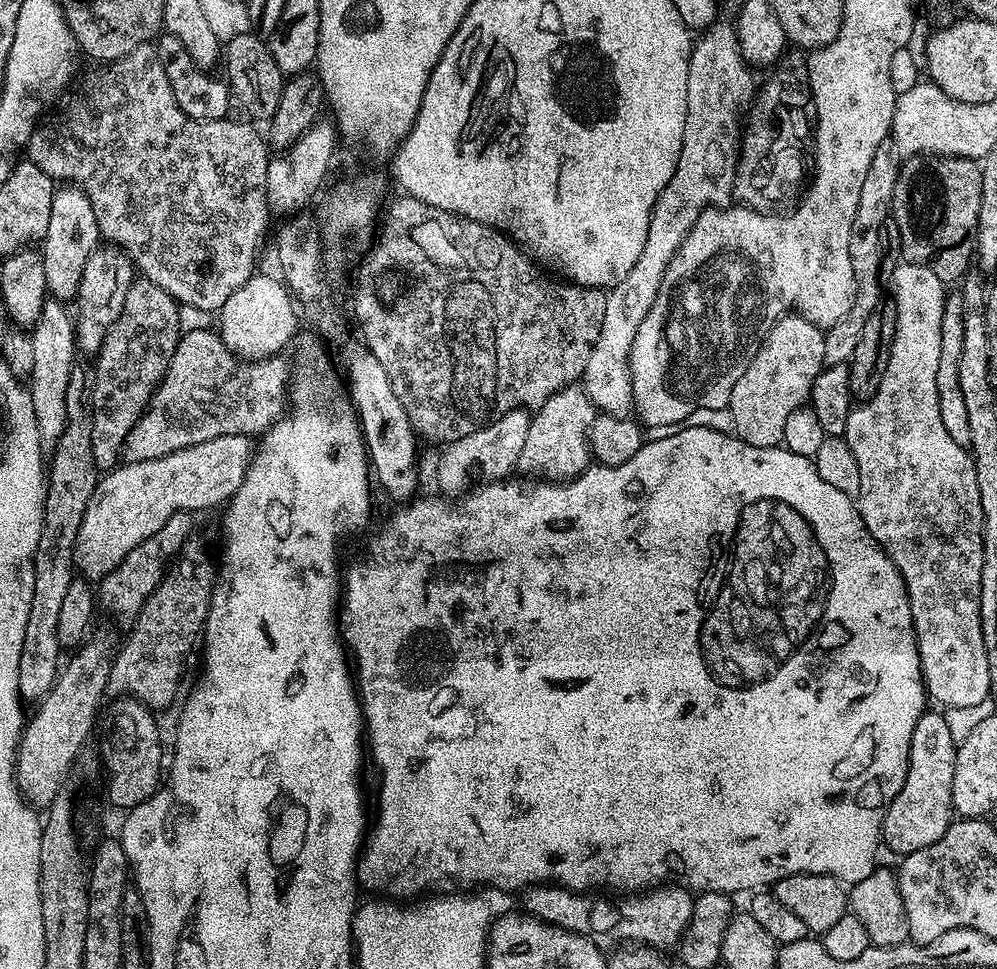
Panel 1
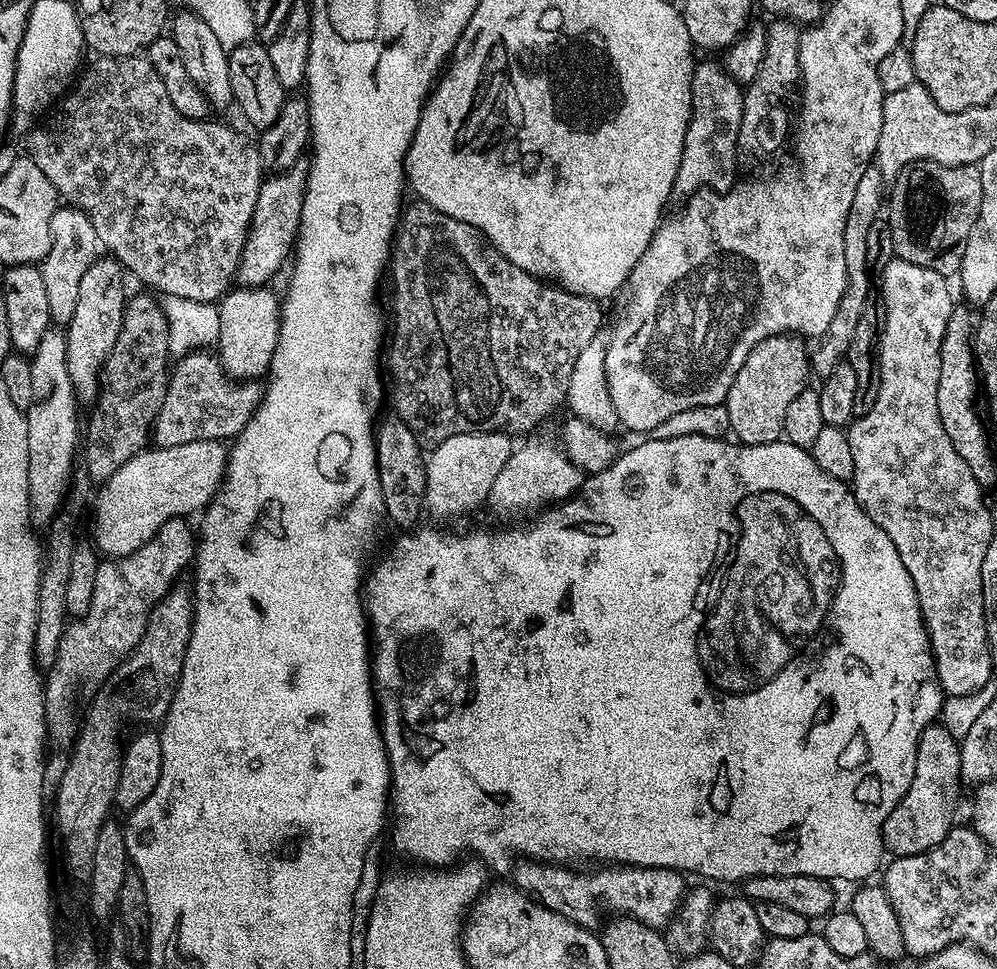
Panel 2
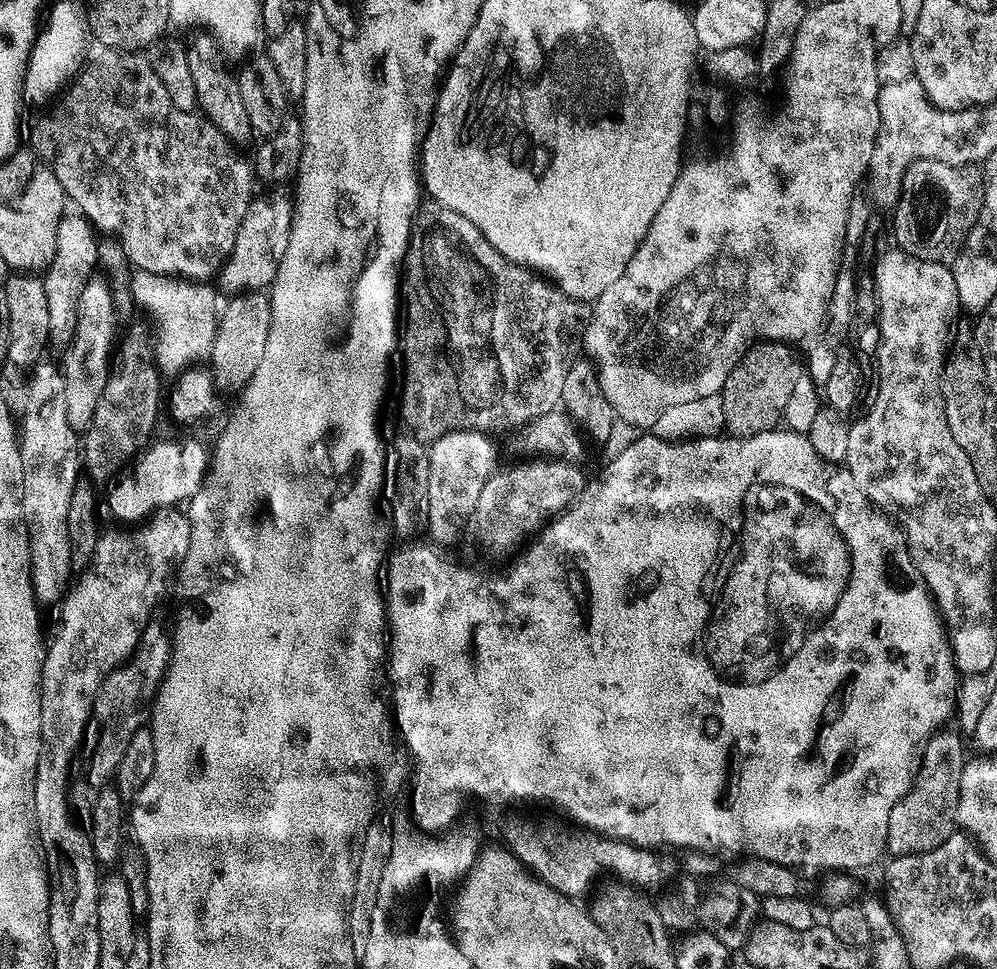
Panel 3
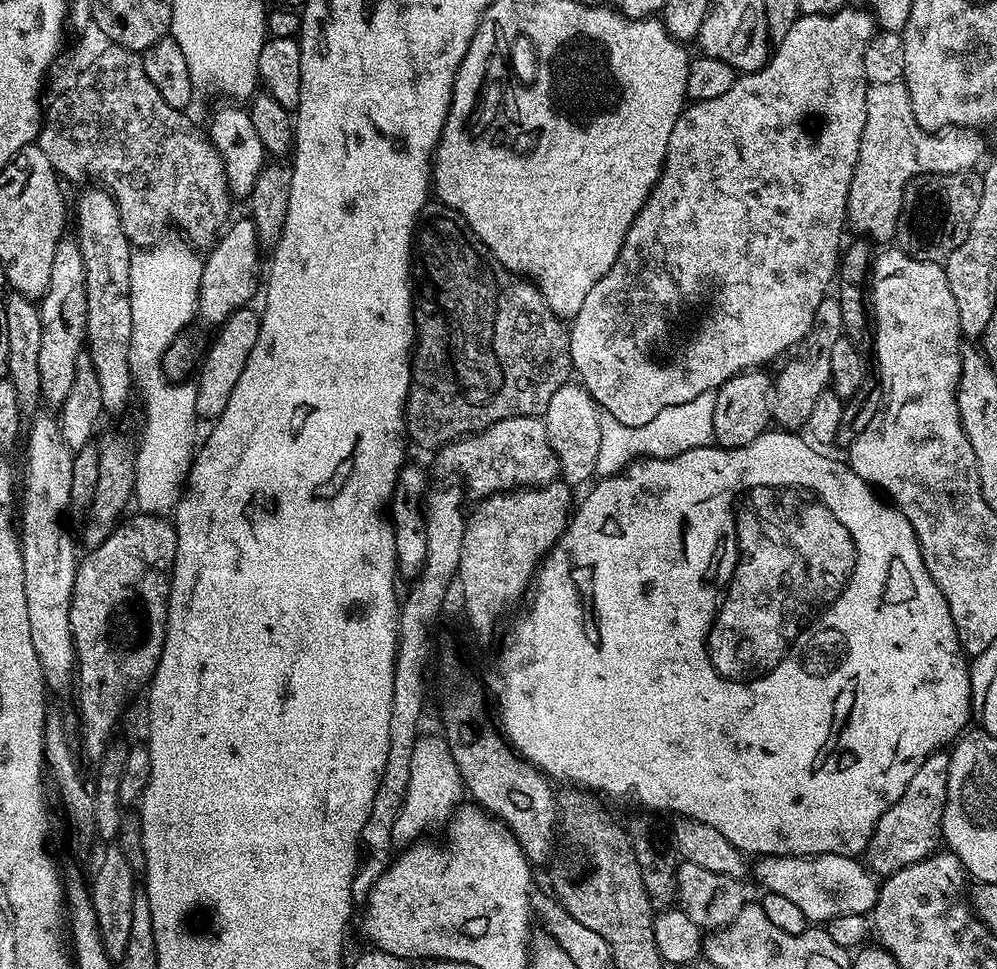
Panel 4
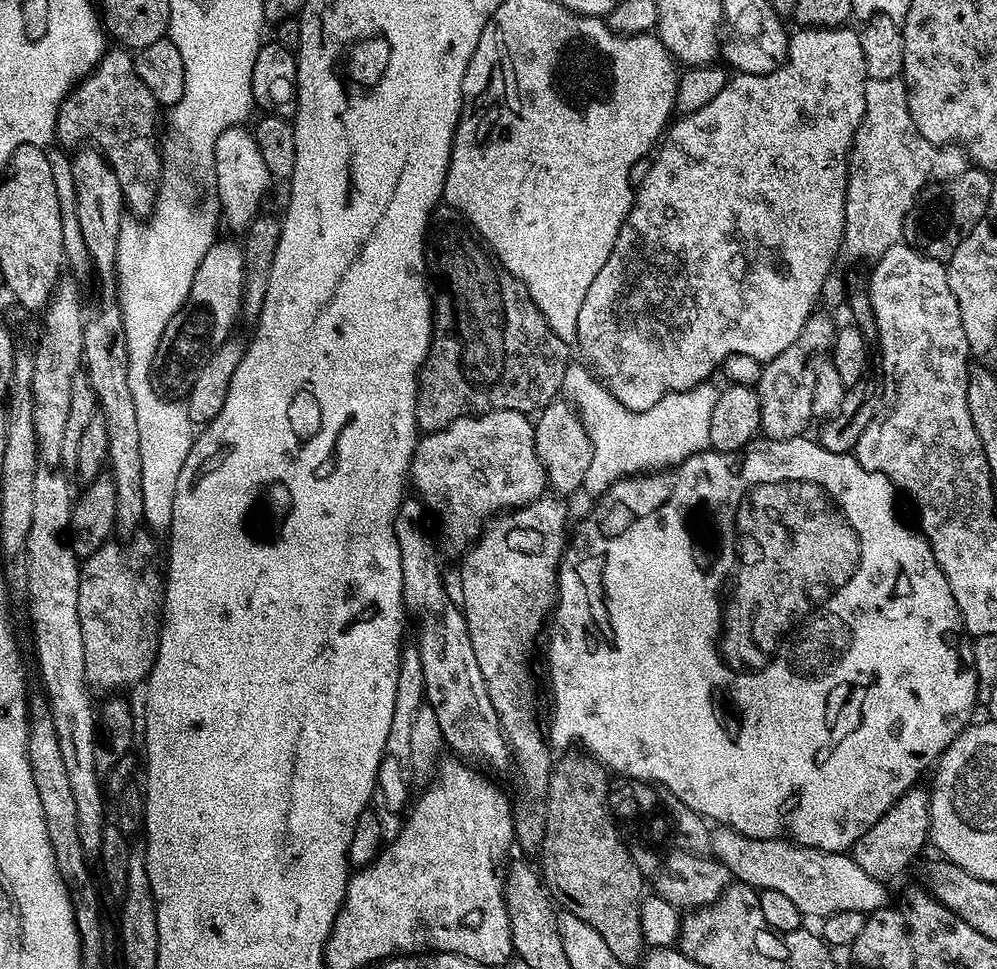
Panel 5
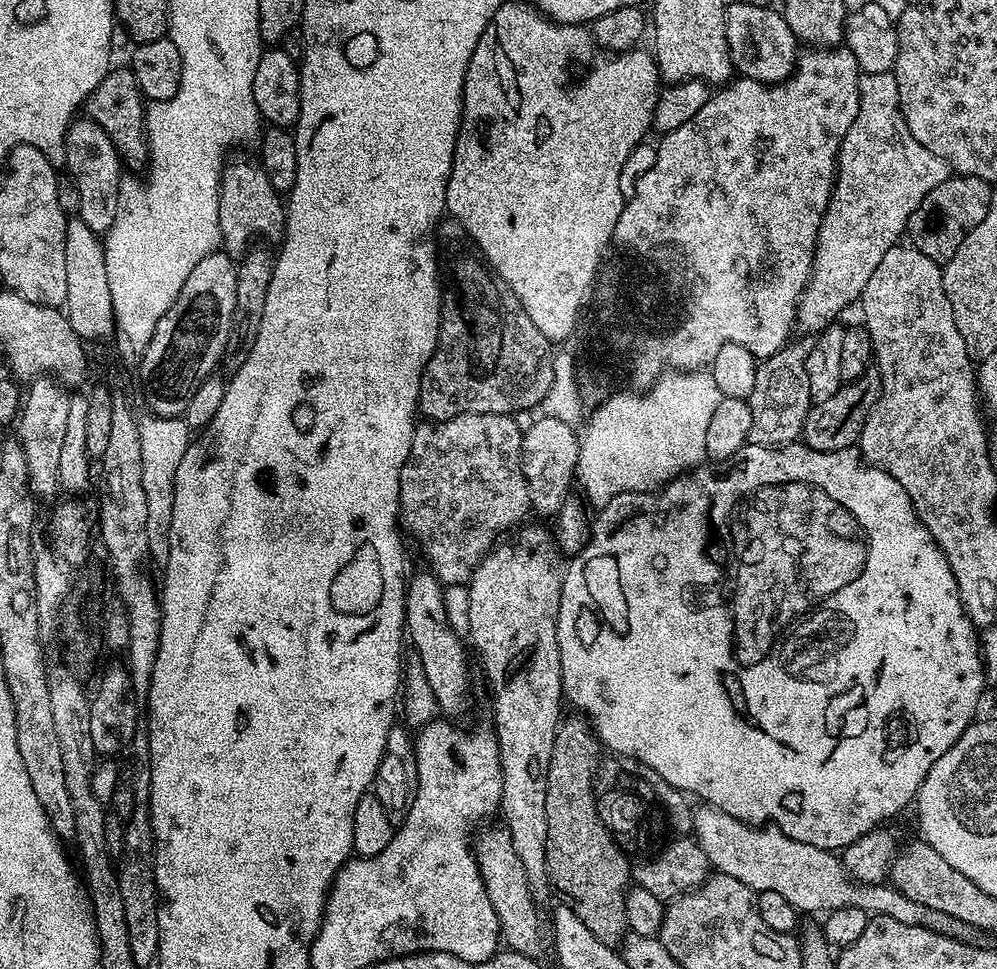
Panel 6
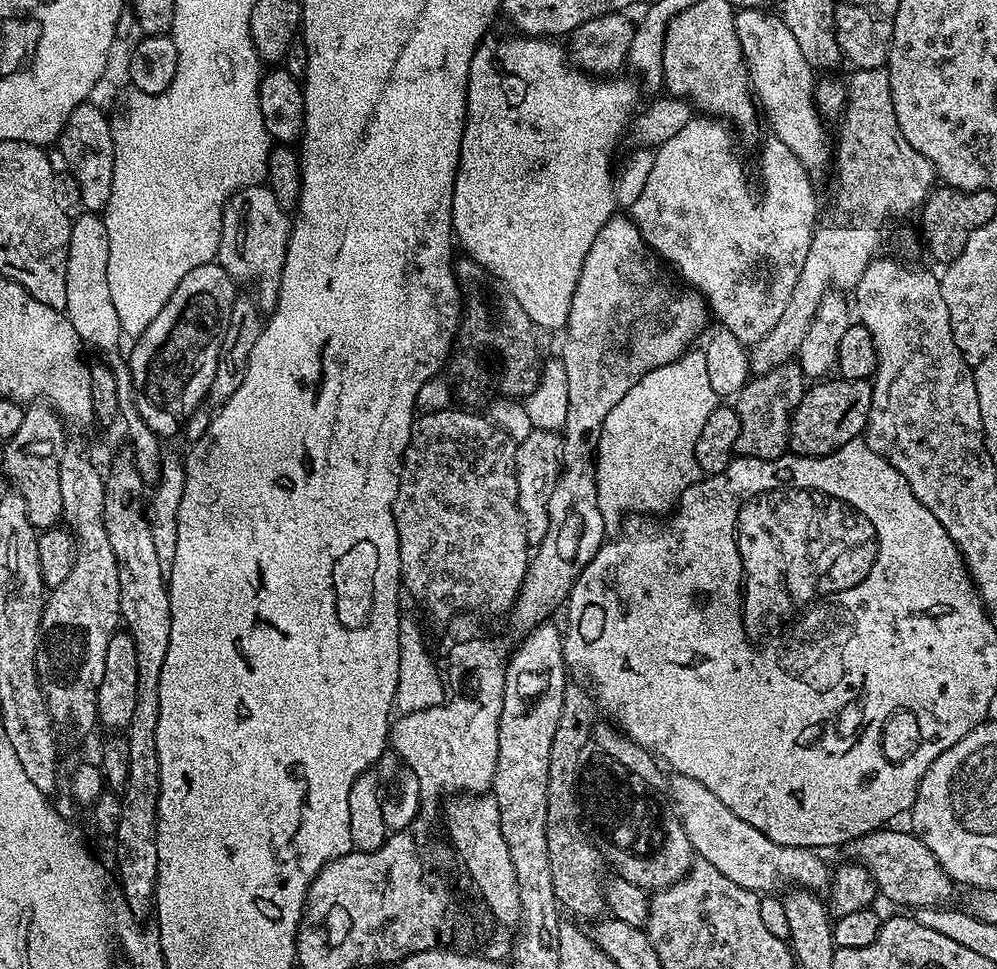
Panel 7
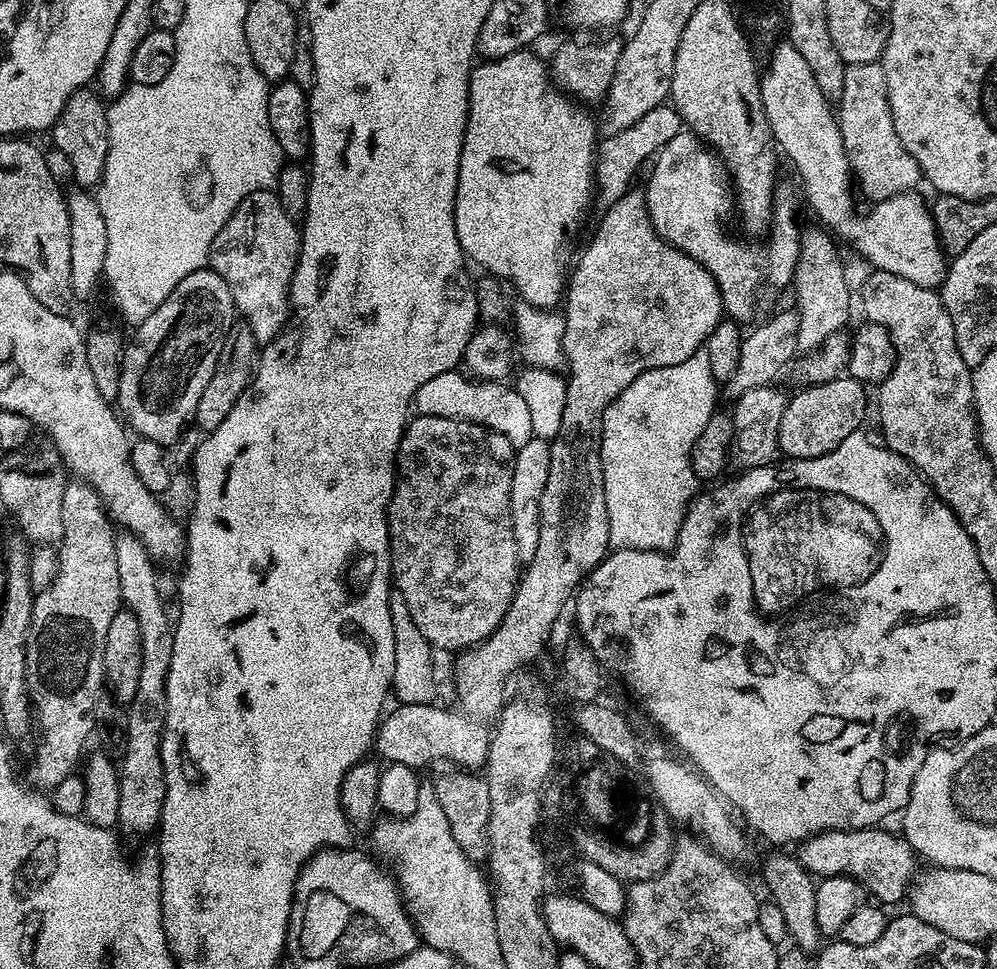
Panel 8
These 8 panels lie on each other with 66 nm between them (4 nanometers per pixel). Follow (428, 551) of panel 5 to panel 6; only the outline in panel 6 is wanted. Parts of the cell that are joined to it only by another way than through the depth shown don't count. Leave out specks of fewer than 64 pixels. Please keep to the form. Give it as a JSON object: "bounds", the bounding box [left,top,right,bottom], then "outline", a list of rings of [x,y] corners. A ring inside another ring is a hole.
{"bounds":[404,570,468,718],"outline":[[[430,570],[407,577],[404,590],[404,623],[406,636],[416,647],[414,656],[420,660],[426,679],[437,699],[439,711],[448,718],[460,718],[468,708],[468,652],[465,641],[448,621],[448,604],[444,601],[445,585]]]}

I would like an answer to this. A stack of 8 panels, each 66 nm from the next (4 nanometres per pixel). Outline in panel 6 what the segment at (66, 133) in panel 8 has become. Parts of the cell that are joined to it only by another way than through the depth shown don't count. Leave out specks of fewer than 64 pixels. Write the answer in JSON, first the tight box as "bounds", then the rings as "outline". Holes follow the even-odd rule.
{"bounds":[64,118,122,234],"outline":[[[76,118],[68,125],[64,149],[66,172],[72,175],[72,184],[76,187],[76,200],[80,203],[78,217],[90,230],[97,234],[107,234],[110,226],[114,226],[114,214],[118,208],[118,190],[122,179],[122,171],[120,172],[122,161],[116,152],[114,142],[110,142],[102,126],[87,118]]]}

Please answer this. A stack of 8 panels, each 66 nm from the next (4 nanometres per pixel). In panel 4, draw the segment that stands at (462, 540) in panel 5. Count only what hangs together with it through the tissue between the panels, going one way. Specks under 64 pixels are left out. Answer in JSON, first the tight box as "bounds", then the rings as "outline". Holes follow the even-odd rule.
{"bounds":[439,416,560,498],"outline":[[[540,416],[502,418],[481,432],[461,436],[439,449],[440,464],[462,481],[469,497],[483,498],[495,492],[553,483],[560,476],[560,459],[550,446],[548,431]]]}

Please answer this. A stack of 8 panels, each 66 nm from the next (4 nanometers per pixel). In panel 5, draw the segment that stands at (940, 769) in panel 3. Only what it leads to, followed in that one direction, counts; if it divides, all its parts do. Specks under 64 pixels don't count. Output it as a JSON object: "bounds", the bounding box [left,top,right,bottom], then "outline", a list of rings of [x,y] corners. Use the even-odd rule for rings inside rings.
{"bounds":[852,786,930,882],"outline":[[[913,786],[909,792],[902,794],[902,798],[898,798],[898,802],[890,806],[890,810],[886,810],[886,814],[882,814],[882,818],[878,818],[878,822],[874,822],[874,826],[870,826],[866,834],[862,834],[862,838],[858,838],[858,842],[852,845],[852,860],[858,862],[858,866],[862,866],[866,874],[870,874],[870,878],[892,882],[895,876],[902,875],[915,862],[916,855],[924,848],[924,843],[929,843],[930,792],[927,787],[920,787]]]}

